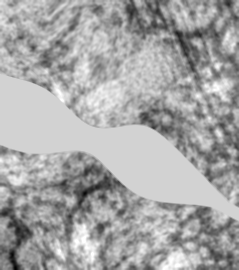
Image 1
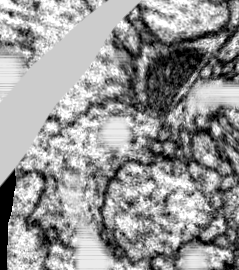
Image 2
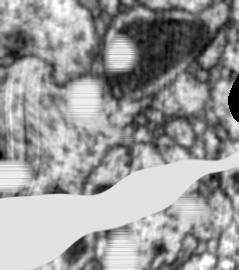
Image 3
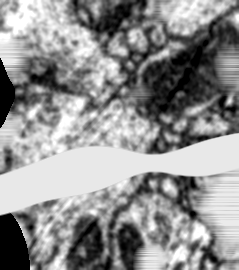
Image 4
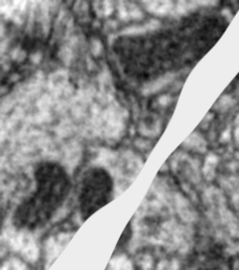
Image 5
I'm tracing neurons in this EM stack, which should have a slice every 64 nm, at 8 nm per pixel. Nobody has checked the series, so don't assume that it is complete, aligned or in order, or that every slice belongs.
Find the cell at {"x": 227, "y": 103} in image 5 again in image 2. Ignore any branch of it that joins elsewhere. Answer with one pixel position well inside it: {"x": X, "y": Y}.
{"x": 233, "y": 49}

